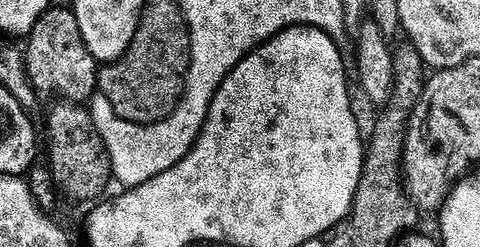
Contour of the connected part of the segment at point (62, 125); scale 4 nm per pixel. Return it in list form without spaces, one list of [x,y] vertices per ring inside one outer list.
[[[61,98],[56,105],[48,112],[48,160],[50,165],[51,179],[55,185],[72,200],[84,204],[87,200],[96,202],[101,199],[100,196],[108,188],[108,183],[113,183],[112,163],[110,154],[106,150],[106,142],[94,122],[91,111],[83,103],[73,103],[67,98]]]

